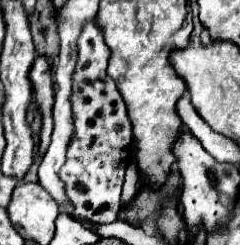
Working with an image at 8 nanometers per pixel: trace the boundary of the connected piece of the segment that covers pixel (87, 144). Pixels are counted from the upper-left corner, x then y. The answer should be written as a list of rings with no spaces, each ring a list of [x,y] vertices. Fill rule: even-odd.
[[[85,24],[81,40],[77,40],[77,64],[73,70],[73,140],[69,140],[69,152],[61,166],[61,180],[65,184],[67,202],[59,208],[63,214],[75,220],[87,220],[95,226],[111,224],[121,210],[121,186],[125,168],[129,164],[131,122],[125,102],[117,92],[113,78],[107,74],[111,50],[103,42],[103,32],[93,24]],[[77,122],[85,122],[77,130]]]

